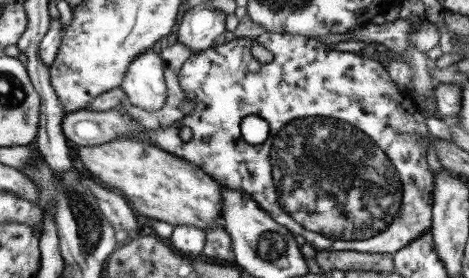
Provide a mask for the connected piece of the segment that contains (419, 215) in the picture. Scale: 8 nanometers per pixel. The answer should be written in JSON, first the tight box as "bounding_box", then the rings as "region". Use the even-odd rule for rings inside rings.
{"bounding_box":[61,32,433,253],"region":[[[265,32],[251,39],[233,38],[229,43],[221,45],[213,44],[211,47],[200,51],[199,53],[190,54],[187,62],[183,64],[178,71],[178,84],[187,96],[189,101],[194,104],[186,119],[186,126],[191,130],[191,139],[189,141],[181,141],[178,132],[183,127],[183,122],[172,123],[157,130],[145,130],[140,123],[137,123],[128,113],[124,111],[128,108],[129,103],[125,101],[125,96],[120,103],[111,109],[95,112],[77,110],[66,113],[61,120],[61,134],[65,136],[69,144],[81,147],[93,147],[93,145],[101,145],[101,143],[109,143],[109,141],[117,141],[117,139],[135,139],[137,143],[147,143],[153,145],[161,151],[173,155],[173,157],[181,157],[189,164],[201,169],[205,175],[209,175],[213,181],[227,189],[237,189],[241,193],[245,193],[251,201],[255,201],[260,209],[263,209],[271,219],[286,227],[293,236],[302,235],[303,239],[315,249],[315,251],[343,251],[351,250],[361,253],[393,253],[398,249],[405,247],[410,241],[417,239],[430,229],[431,209],[433,201],[431,193],[433,192],[433,174],[427,166],[426,155],[426,137],[428,131],[424,122],[424,114],[422,110],[415,104],[414,98],[410,97],[403,89],[397,89],[393,81],[390,80],[386,69],[377,62],[377,60],[363,59],[354,52],[344,52],[329,48],[327,44],[320,43],[315,37],[305,37],[294,34],[279,34]],[[253,43],[261,45],[271,51],[273,58],[269,63],[259,63],[251,53],[249,48]],[[246,115],[256,115],[261,117],[263,121],[268,123],[269,135],[263,143],[259,145],[249,145],[241,138],[239,124]]]}

